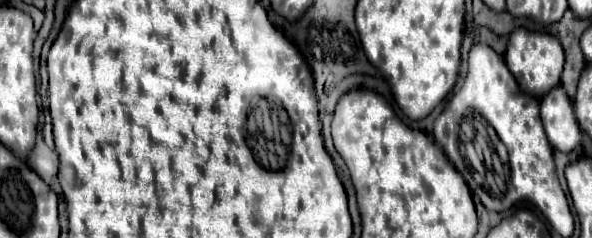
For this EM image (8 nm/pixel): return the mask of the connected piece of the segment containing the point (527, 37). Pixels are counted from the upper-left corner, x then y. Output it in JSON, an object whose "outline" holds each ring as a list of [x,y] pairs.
{"outline":[[[517,27],[509,35],[505,63],[507,63],[509,71],[515,75],[517,83],[521,85],[523,91],[527,91],[535,97],[543,97],[543,95],[547,95],[547,91],[551,91],[553,87],[559,85],[563,63],[565,63],[565,53],[555,35],[533,33],[533,31],[527,31],[525,27]]]}

